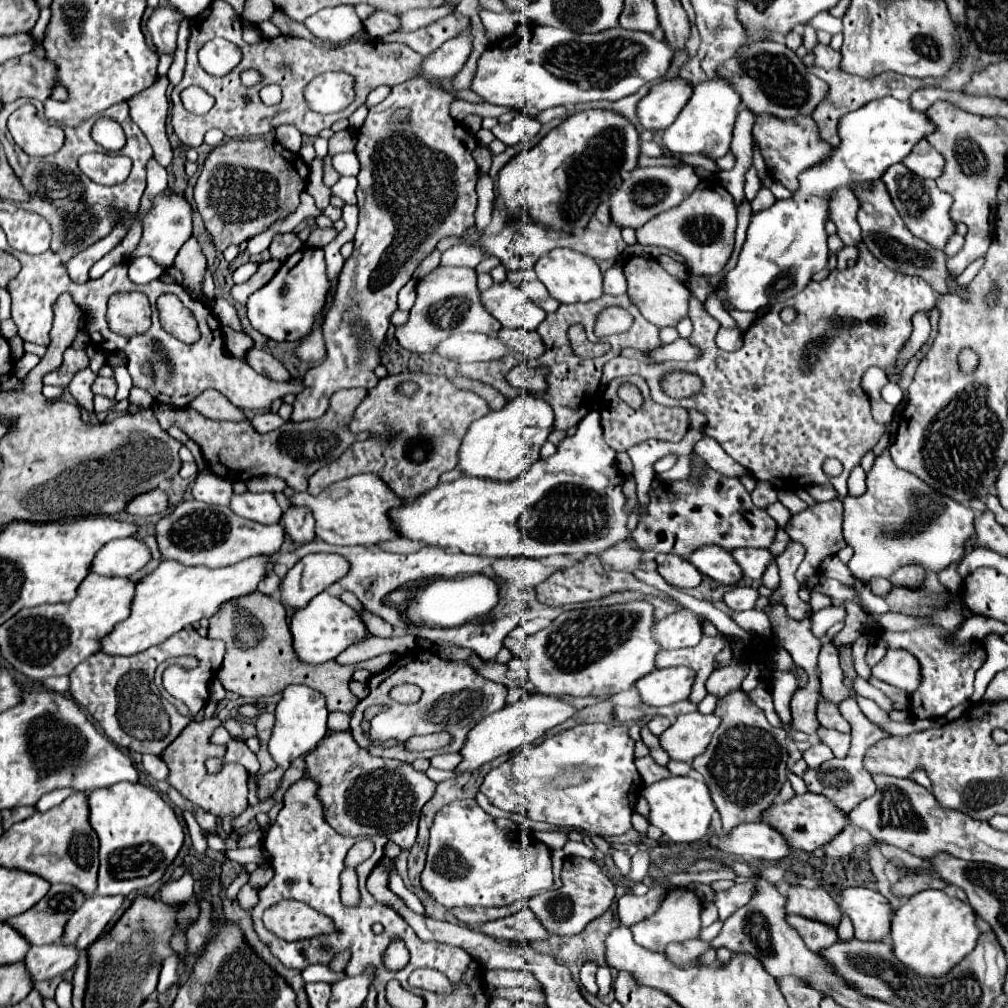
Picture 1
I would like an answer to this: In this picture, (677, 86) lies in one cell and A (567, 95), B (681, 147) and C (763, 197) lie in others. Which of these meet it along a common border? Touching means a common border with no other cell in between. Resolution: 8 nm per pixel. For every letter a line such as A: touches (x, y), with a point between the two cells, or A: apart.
A: touches (658, 80)
B: touches (680, 111)
C: apart

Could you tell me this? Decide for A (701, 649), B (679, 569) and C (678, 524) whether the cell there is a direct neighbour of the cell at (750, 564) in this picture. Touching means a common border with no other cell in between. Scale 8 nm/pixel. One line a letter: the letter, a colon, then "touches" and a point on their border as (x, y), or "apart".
A: apart
B: apart
C: touches (750, 547)

